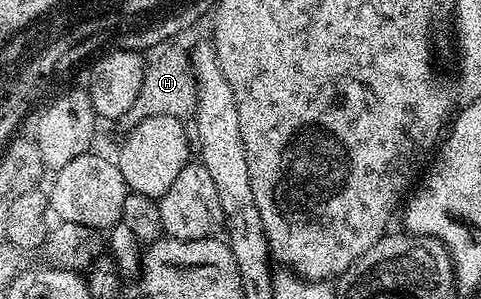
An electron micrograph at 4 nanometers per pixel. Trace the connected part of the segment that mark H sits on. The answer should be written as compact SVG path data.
M170 40L157 43L145 50L143 59L143 79L141 92L133 100L133 108L125 115L128 123L134 124L153 116L173 116L183 120L194 115L198 104L198 85L195 83L194 70L191 67L191 55L188 47L178 46L178 41Z

